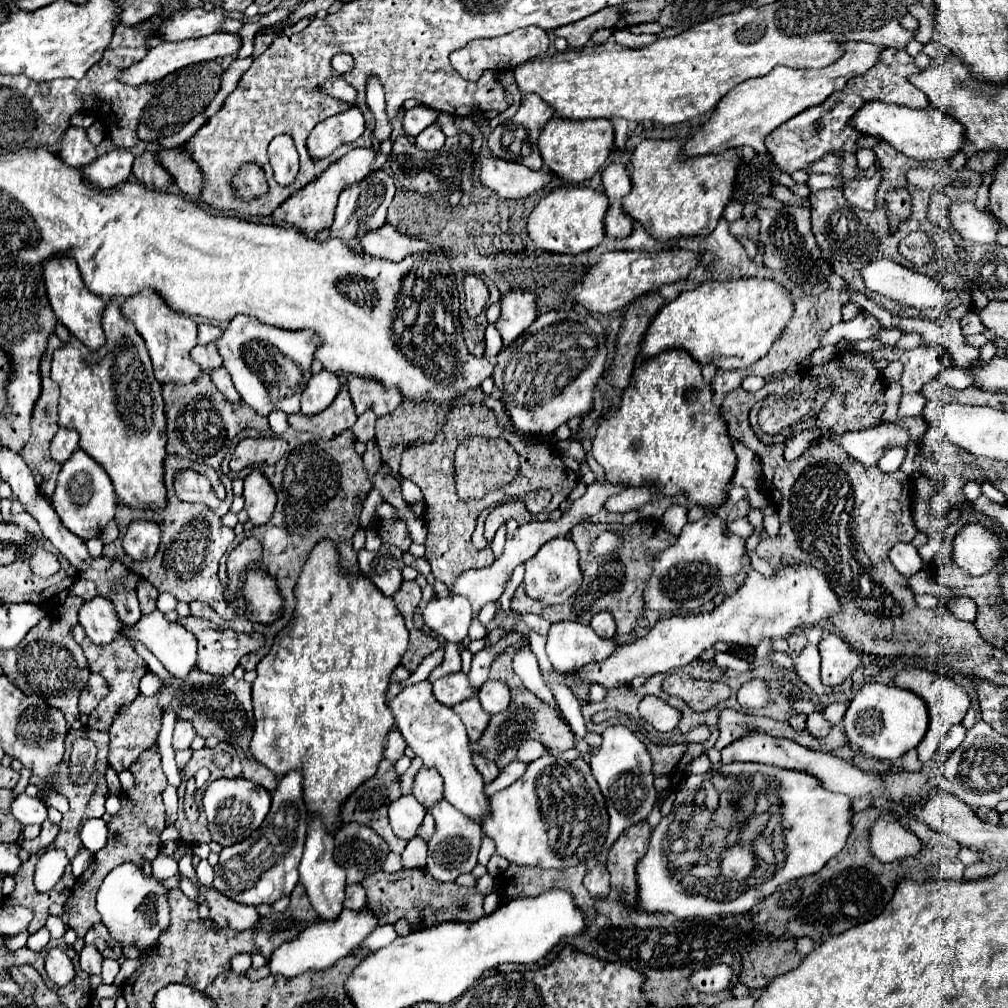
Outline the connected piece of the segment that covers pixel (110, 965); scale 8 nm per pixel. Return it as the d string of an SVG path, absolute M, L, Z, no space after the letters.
M105 960L103 962L103 982L105 984L113 984L113 978L117 976L117 972L119 972L119 962L117 960Z

